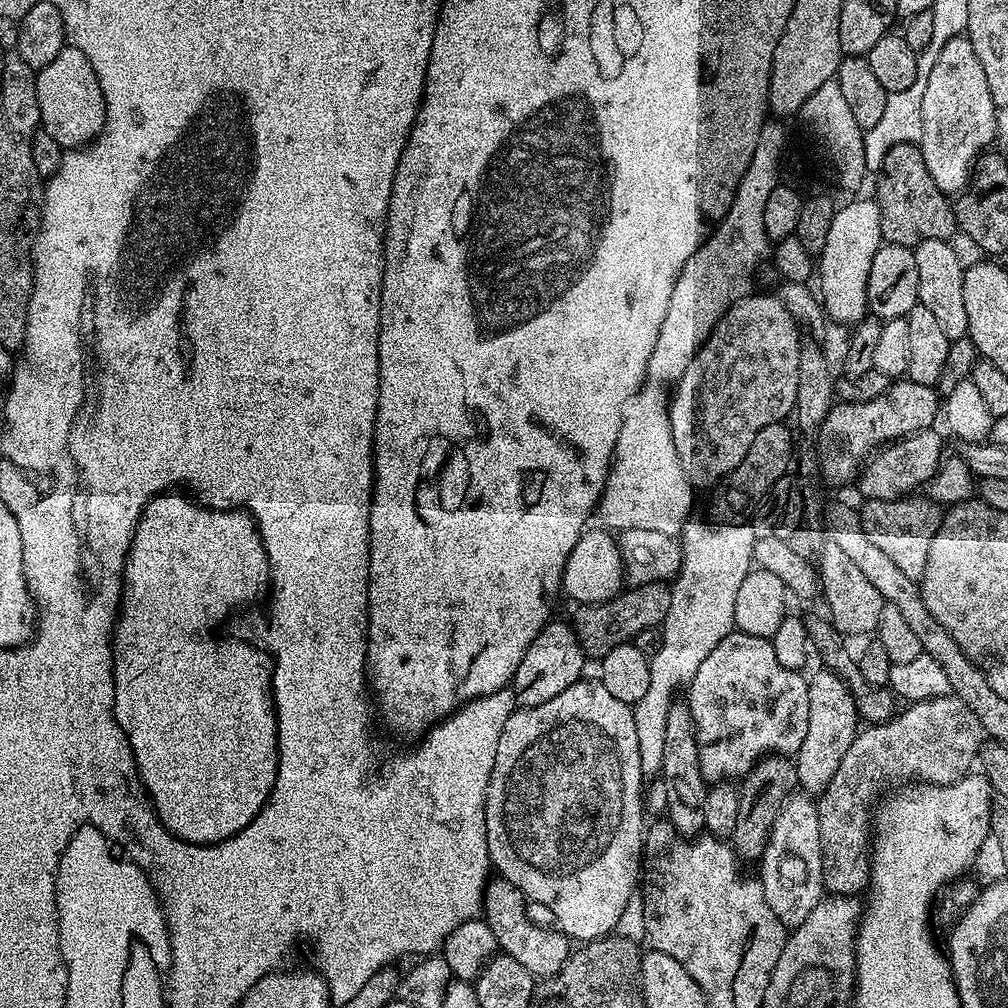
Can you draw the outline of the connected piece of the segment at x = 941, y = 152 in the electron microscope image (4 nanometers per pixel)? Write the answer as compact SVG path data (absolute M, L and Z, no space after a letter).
M967 35L950 39L942 48L926 81L921 112L922 134L919 145L922 158L926 158L926 170L930 170L930 178L934 178L938 190L945 194L959 194L967 188L973 168L976 167L976 160L993 147L996 138L996 103L994 98L990 98L990 86L986 86L982 62L978 62L978 54L974 54L974 46L968 41Z

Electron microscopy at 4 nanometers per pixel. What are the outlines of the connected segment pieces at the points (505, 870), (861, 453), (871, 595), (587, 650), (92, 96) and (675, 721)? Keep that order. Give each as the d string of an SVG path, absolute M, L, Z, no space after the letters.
M581 678L581 680L570 685L566 690L562 690L562 694L558 694L558 698L550 698L546 702L542 702L533 708L517 707L516 711L510 714L510 718L506 722L506 726L502 726L502 738L498 738L498 754L494 754L494 770L490 774L490 782L488 783L488 793L486 794L486 802L484 803L484 821L486 822L486 834L488 835L488 856L492 859L492 867L503 879L509 880L515 888L522 890L522 894L529 901L532 900L536 904L541 904L544 908L552 911L552 916L557 920L559 931L563 932L572 942L587 942L589 940L599 940L602 936L607 936L616 927L616 923L622 918L622 914L628 910L628 900L637 891L638 881L642 876L642 857L644 854L644 829L646 827L646 819L644 820L644 812L646 813L646 804L642 799L642 788L640 792L640 783L646 780L646 775L640 768L639 760L639 742L637 731L634 726L634 714L632 713L633 705L626 702L618 702L618 698L614 698L614 694L610 694L610 690L606 690L606 686L600 684L599 679Z
M907 378L889 383L884 393L869 401L836 402L820 423L818 472L832 484L844 484L859 477L866 461L885 444L900 440L911 432L928 430L942 412L942 400L931 384L915 384Z
M831 542L825 543L825 548L818 552L818 588L822 600L828 603L827 615L831 624L844 638L849 636L864 636L875 633L878 626L878 614L882 614L885 602L882 594L874 590L874 585L862 575L862 570L854 566L854 562Z
M667 583L647 584L637 588L629 587L620 595L601 604L585 604L577 607L574 627L576 637L585 657L603 658L614 650L614 646L635 641L638 634L651 628L660 628L670 607L671 587Z
M65 46L58 58L50 62L50 66L37 71L36 85L40 122L43 131L48 132L54 142L58 142L65 150L71 150L95 141L104 129L108 111L104 105L102 86L98 86L98 78L94 74L94 66L90 66L90 58L86 58L82 50Z
M673 702L666 721L666 742L662 755L662 764L658 773L666 790L666 819L676 827L677 833L691 838L705 831L704 799L709 785L702 774L702 766L698 762L698 742L694 730L694 718L687 703Z

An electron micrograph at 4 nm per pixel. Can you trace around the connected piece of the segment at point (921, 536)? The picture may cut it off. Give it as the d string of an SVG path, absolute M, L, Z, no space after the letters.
M920 494L898 500L868 500L865 505L865 508L859 509L859 514L866 538L870 538L878 550L891 558L902 569L902 574L906 574L906 578L917 582L923 580L926 554L934 534L940 528L941 505Z

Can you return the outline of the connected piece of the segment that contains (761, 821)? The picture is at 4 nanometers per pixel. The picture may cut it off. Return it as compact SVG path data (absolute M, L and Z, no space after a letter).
M779 754L764 756L739 781L738 822L731 834L730 843L736 849L736 855L741 861L756 862L764 855L768 845L768 835L774 826L774 818L778 818L782 806L797 788L795 763L789 757Z

